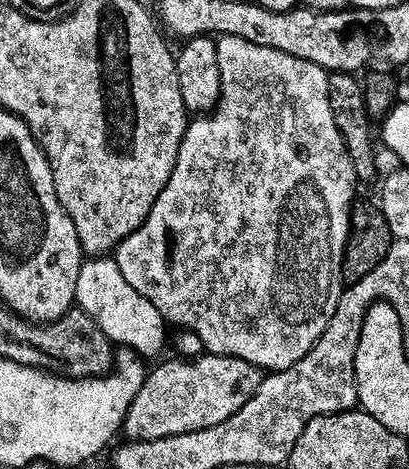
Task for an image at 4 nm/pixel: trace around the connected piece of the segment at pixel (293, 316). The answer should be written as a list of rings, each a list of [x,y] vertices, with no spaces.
[[[222,37],[218,41],[218,48],[221,68],[219,104],[213,114],[200,115],[188,123],[169,186],[165,186],[161,198],[157,198],[141,230],[125,238],[125,242],[121,242],[115,249],[113,258],[121,274],[125,274],[129,286],[133,286],[137,294],[149,298],[149,302],[161,310],[168,325],[175,327],[176,324],[176,329],[195,332],[210,355],[237,358],[267,374],[285,372],[310,354],[313,346],[325,334],[333,314],[337,314],[341,295],[341,264],[337,258],[342,257],[347,248],[347,239],[351,233],[351,209],[357,200],[354,164],[350,160],[345,138],[334,121],[329,102],[329,72],[326,69],[293,57],[292,54],[282,53],[281,50],[266,49],[265,46],[243,41],[239,37]]]

